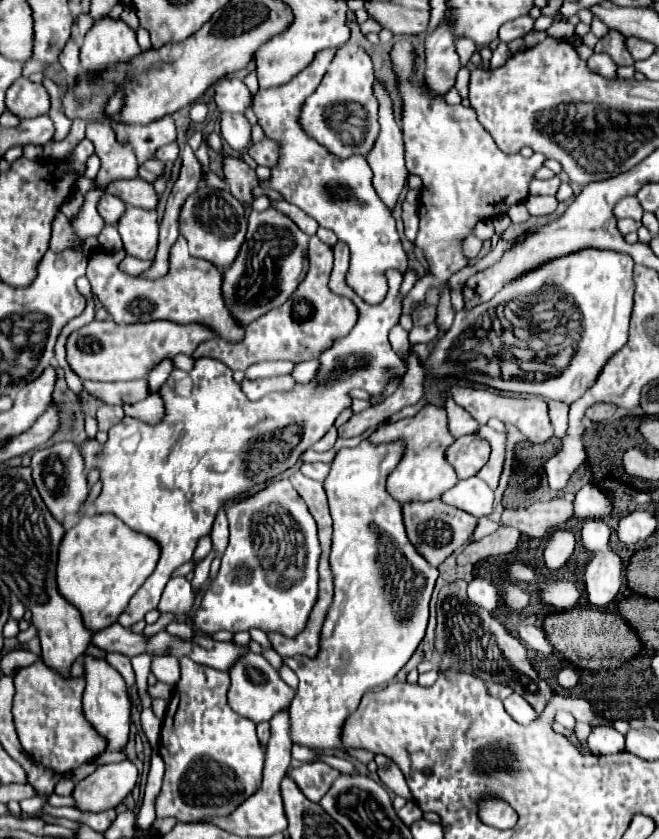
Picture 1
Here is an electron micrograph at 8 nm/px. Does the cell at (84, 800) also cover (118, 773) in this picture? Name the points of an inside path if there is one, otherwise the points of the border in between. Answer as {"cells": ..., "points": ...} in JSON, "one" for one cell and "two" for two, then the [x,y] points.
{"cells":"one","points":[[104,791]]}

